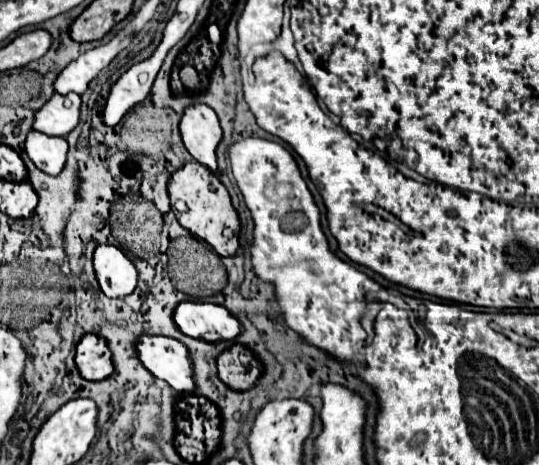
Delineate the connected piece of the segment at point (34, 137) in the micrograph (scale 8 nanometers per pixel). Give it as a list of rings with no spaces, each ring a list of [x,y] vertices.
[[[29,130],[25,140],[25,152],[39,170],[55,176],[65,166],[67,140],[59,136],[49,136],[37,130]]]

